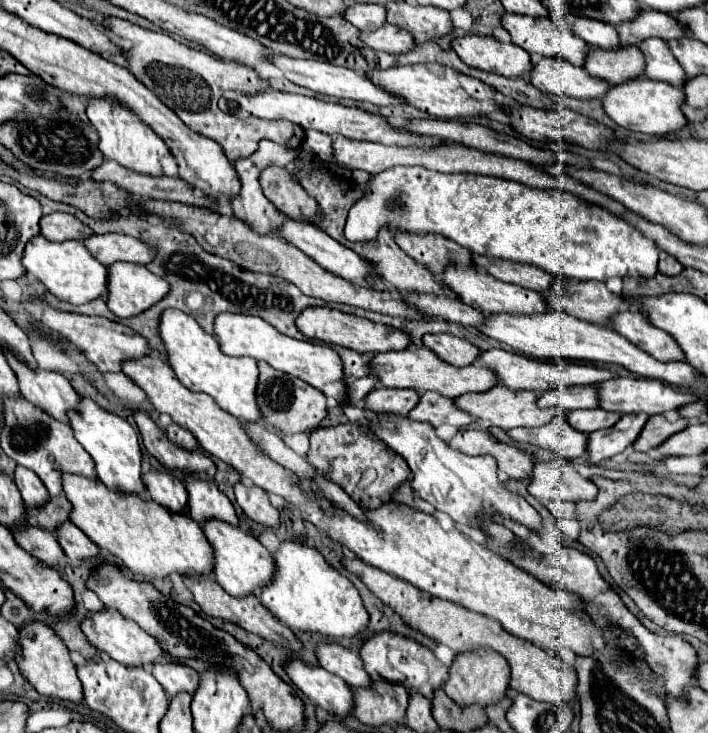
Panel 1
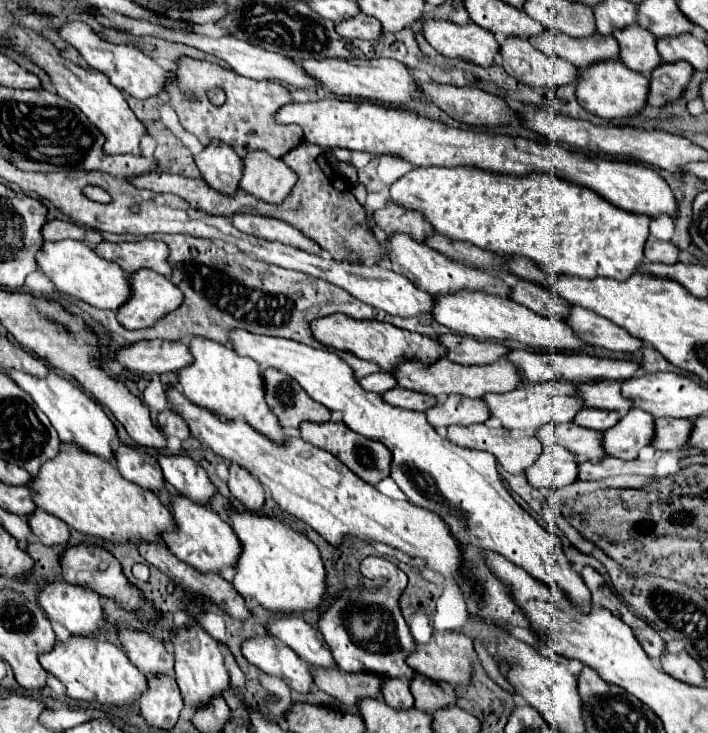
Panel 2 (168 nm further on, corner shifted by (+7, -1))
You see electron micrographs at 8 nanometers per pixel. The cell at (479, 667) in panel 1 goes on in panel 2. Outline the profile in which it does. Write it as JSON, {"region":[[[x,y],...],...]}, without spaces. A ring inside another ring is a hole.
{"region":[[[435,631],[427,643],[415,641],[415,651],[405,659],[413,671],[431,677],[433,681],[447,681],[459,685],[459,681],[471,679],[469,653],[473,641],[457,631]]]}

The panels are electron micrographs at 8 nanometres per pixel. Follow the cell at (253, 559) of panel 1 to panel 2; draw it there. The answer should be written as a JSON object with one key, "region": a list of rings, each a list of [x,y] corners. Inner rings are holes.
{"region":[[[175,495],[175,497],[171,497],[171,515],[175,519],[177,529],[163,533],[161,539],[175,557],[179,557],[181,561],[185,561],[205,573],[209,573],[209,571],[217,573],[221,567],[235,565],[239,549],[241,549],[241,545],[237,545],[239,539],[235,537],[235,531],[231,529],[231,525],[227,521],[223,521],[215,511],[211,511],[205,505],[193,503],[185,495]]]}

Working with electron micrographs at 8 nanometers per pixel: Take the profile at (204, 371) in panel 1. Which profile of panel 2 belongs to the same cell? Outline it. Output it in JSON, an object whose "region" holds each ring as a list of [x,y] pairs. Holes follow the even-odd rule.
{"region":[[[193,337],[189,341],[189,349],[195,361],[191,363],[191,367],[185,367],[179,371],[179,385],[183,395],[191,403],[215,413],[219,419],[225,419],[225,421],[243,419],[255,431],[265,435],[269,441],[275,441],[277,445],[285,445],[287,435],[283,433],[283,427],[279,425],[277,417],[271,413],[265,401],[265,387],[263,387],[263,375],[259,371],[259,365],[203,337]]]}

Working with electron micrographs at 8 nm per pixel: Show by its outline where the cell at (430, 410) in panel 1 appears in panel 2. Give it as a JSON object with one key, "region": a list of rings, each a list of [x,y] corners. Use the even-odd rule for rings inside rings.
{"region":[[[447,395],[439,405],[427,409],[425,415],[433,427],[485,423],[491,417],[483,399],[469,399],[463,395]]]}

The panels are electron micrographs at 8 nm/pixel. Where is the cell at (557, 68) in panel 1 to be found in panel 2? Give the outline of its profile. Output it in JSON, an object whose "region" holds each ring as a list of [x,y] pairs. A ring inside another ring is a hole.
{"region":[[[507,37],[499,43],[503,69],[521,83],[533,87],[569,85],[577,79],[577,67],[569,61],[535,49],[527,39]]]}

